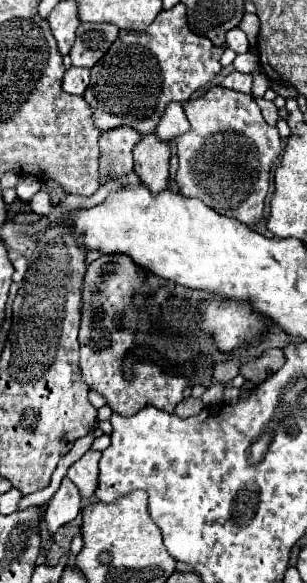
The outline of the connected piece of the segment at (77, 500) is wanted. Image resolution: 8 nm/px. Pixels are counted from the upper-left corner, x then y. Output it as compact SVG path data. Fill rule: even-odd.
M63 478L61 488L47 502L45 522L47 522L47 529L52 534L52 539L44 544L42 554L49 553L57 528L71 522L79 512L81 512L81 494L69 478Z

